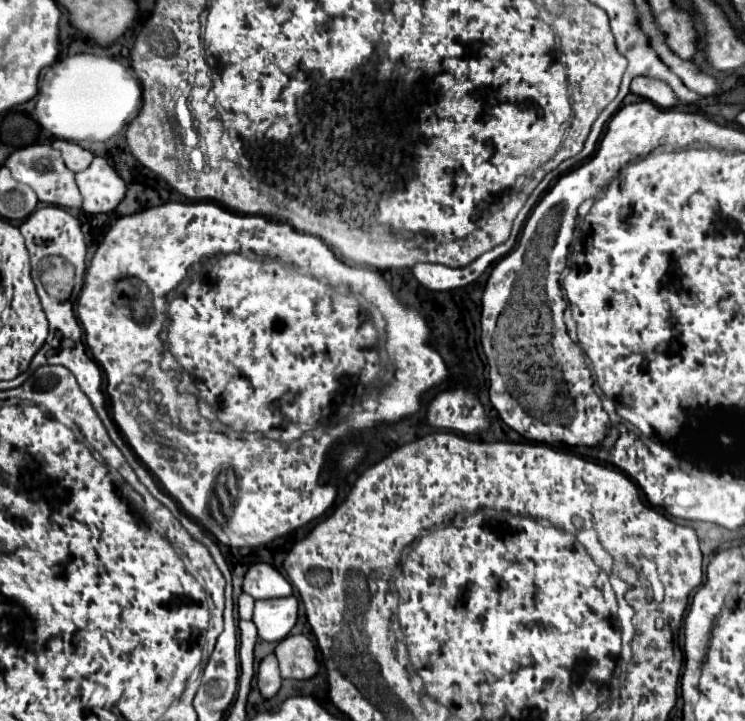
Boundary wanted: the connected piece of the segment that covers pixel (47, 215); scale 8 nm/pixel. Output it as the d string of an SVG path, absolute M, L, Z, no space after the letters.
M42 207L42 209L36 209L20 225L20 233L26 239L26 249L28 249L30 259L32 259L32 271L34 271L34 275L38 273L36 271L36 265L38 265L40 259L58 255L58 257L64 257L68 263L74 265L76 279L82 279L84 277L84 267L86 267L86 263L84 263L86 261L86 241L84 241L82 229L80 229L80 221L76 217L72 217L66 209L62 209L62 207Z

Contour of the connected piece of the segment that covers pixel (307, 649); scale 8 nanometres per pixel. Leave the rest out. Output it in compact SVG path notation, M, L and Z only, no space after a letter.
M288 635L276 647L276 657L284 679L312 679L320 665L316 661L316 649L304 635Z

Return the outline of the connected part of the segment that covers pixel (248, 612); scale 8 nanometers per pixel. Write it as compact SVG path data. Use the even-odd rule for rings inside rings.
M242 593L238 597L238 615L240 615L240 619L252 619L252 609L254 609L254 599L248 597L246 593Z

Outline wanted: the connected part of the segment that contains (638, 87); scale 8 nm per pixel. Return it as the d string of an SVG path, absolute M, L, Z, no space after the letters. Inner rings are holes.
M634 77L632 79L632 85L630 85L630 91L668 109L668 107L674 107L678 103L678 97L676 93L668 87L666 81L660 81L660 79L654 79L654 77Z

